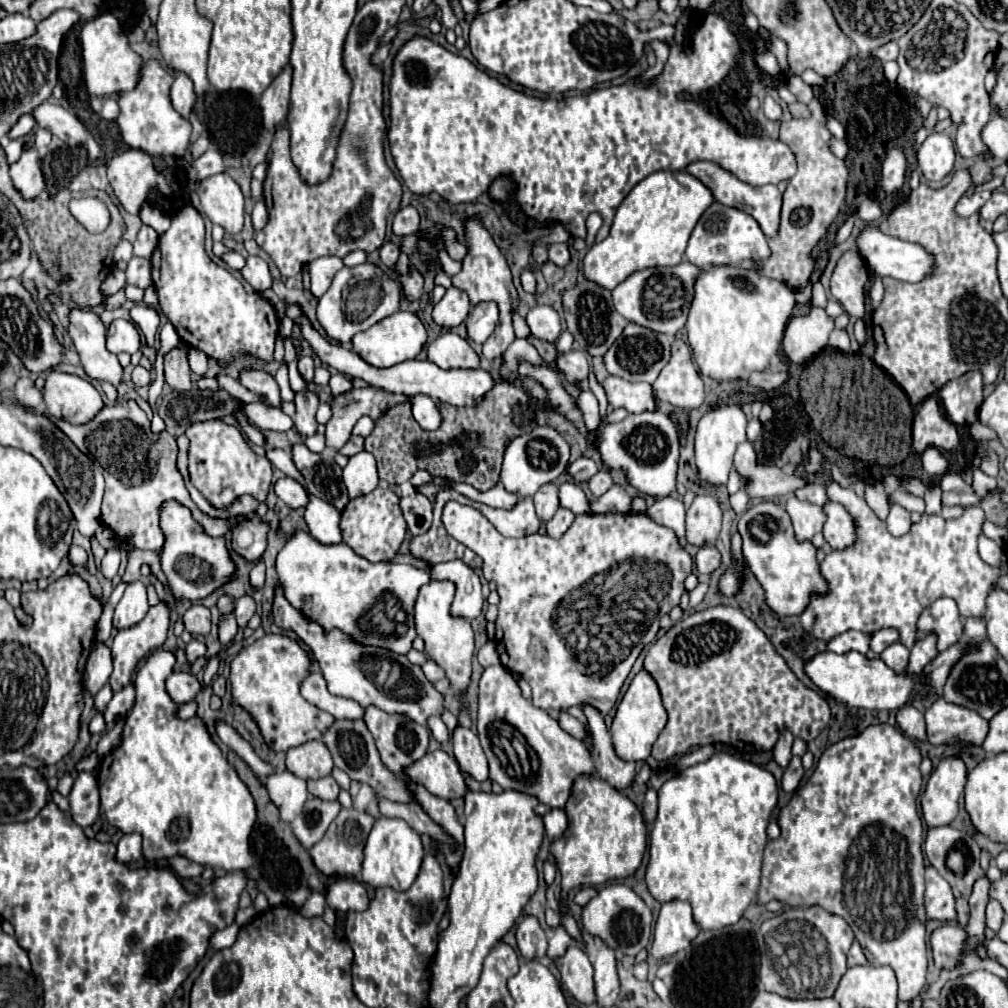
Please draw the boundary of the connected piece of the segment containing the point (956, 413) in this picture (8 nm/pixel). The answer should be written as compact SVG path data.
M976 370L962 374L962 378L950 380L944 388L940 388L938 398L946 410L946 416L962 426L978 420L978 410L984 402L984 382L982 374Z

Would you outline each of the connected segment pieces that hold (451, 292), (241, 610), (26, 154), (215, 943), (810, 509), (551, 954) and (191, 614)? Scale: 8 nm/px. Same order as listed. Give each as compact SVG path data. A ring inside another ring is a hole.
M452 286L452 288L446 290L444 298L434 304L432 318L434 318L434 322L438 326L454 328L454 326L458 326L458 324L462 324L466 320L468 312L470 312L468 294Z
M246 594L246 596L242 596L240 600L236 600L236 610L234 610L234 614L236 614L236 620L238 620L238 626L240 626L240 628L246 626L246 622L250 620L250 616L252 616L254 612L256 612L256 602L254 602L252 594Z
M34 146L24 148L18 162L10 166L10 178L16 186L16 190L26 198L36 198L44 188L44 176L40 170L40 156Z
M232 922L224 930L218 930L210 936L210 950L218 952L218 950L224 950L224 948L230 948L234 944L236 936L238 936L238 924Z
M794 496L788 498L786 512L792 518L798 540L812 540L812 536L816 532L820 532L826 522L826 514L824 514L822 506L816 506L810 502L800 502Z
M558 924L552 932L552 936L548 938L547 956L551 959L563 956L572 943L573 939L566 932L566 928L562 924Z
M200 604L190 606L184 614L184 626L190 634L208 636L210 634L210 610Z

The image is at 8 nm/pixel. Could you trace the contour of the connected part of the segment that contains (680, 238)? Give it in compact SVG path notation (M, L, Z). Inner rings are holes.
M686 170L654 172L646 176L622 200L610 234L586 252L582 260L584 278L606 290L614 290L638 270L680 264L698 218L712 202L712 192Z

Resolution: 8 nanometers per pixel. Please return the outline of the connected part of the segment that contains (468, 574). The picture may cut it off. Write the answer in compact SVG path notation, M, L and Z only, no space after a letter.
M450 560L430 566L430 576L434 580L450 580L456 584L456 598L452 602L452 614L462 618L476 618L482 612L484 596L480 592L478 574L466 566L462 560Z

